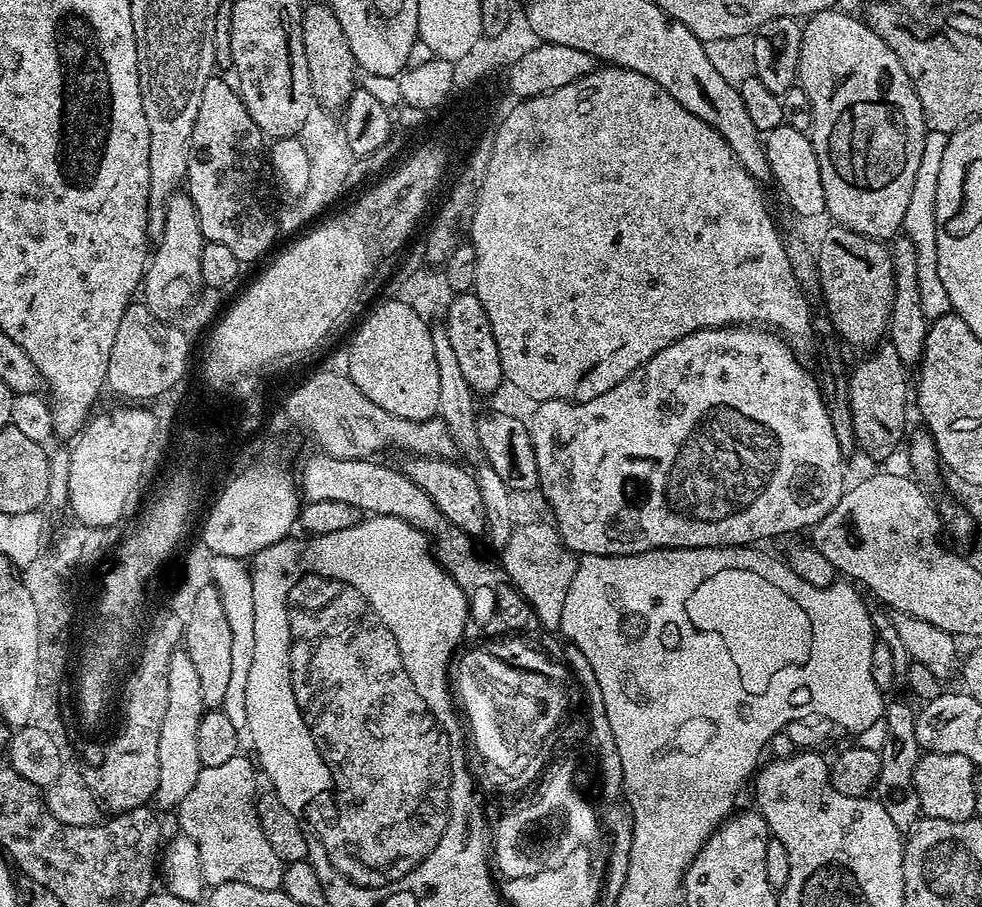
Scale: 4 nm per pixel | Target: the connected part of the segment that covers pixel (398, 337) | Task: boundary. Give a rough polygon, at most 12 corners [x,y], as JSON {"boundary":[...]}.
{"boundary":[[398,299],[359,321],[348,376],[407,420],[439,413],[429,321]]}

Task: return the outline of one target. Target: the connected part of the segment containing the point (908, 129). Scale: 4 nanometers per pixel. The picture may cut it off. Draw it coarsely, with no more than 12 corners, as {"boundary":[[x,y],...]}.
{"boundary":[[807,17],[798,84],[827,215],[888,242],[926,135],[861,17]]}

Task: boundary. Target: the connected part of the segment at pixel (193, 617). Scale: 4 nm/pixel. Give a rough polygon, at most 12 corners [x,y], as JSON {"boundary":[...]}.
{"boundary":[[215,594],[187,613],[183,651],[205,709],[229,699],[232,635]]}

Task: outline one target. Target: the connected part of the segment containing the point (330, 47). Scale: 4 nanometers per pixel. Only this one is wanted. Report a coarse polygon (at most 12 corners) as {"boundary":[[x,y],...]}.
{"boundary":[[309,3],[302,50],[315,103],[347,108],[358,65],[331,3]]}

